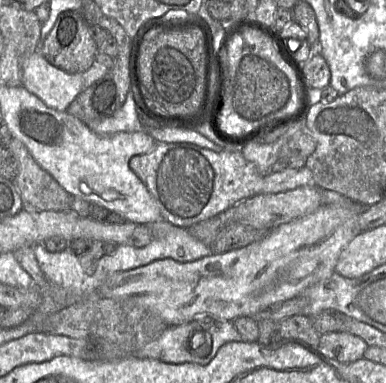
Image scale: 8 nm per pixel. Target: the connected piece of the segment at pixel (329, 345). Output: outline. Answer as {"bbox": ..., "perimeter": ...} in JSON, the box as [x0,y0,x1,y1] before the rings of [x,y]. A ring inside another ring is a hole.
{"bbox":[316,332,367,363],"perimeter":[[[329,332],[320,336],[316,351],[327,359],[352,363],[364,358],[367,348],[367,343],[356,335],[347,332]]]}

